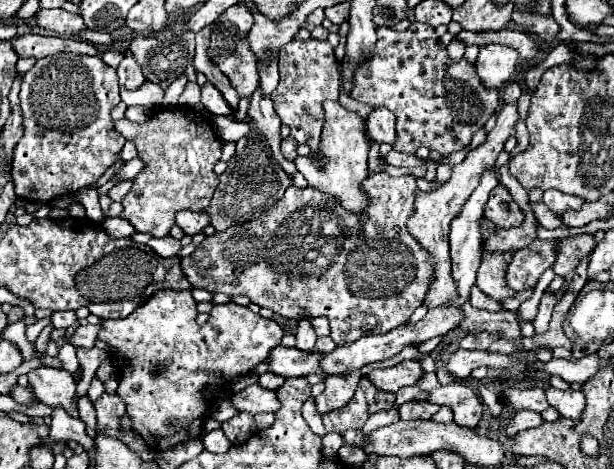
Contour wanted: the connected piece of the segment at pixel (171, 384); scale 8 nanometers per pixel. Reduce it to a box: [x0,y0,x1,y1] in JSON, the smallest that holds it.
[99,290,283,450]

